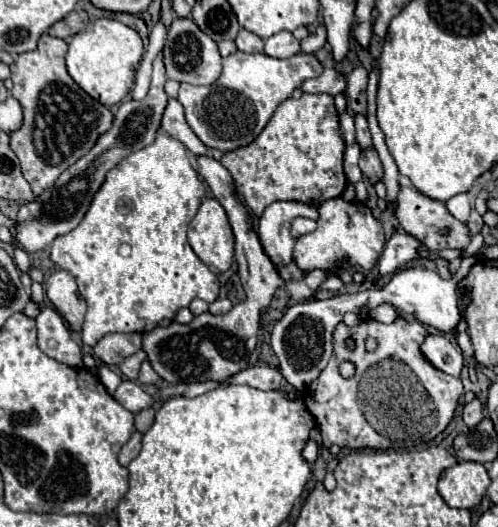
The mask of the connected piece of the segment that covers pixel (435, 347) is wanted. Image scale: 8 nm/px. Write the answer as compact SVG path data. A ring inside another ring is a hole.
M433 333L425 339L425 343L421 345L421 351L437 369L459 377L463 367L463 355L461 355L461 349L449 337L441 333Z

